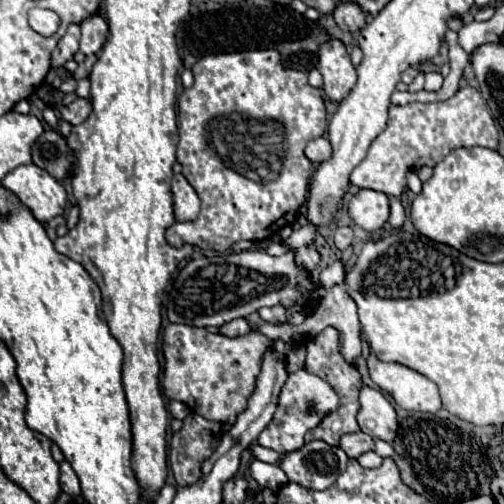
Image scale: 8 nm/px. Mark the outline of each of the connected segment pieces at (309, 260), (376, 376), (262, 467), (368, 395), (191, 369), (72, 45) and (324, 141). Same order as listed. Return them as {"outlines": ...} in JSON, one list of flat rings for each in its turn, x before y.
{"outlines":[[[298,248,294,250,296,252,296,262,300,266,304,266,308,272,314,272,314,268,318,266,318,260,320,260,320,254,314,250,314,248]],[[372,354,368,358,368,370,372,382,382,390,392,394,394,402,404,410,414,412,430,412,442,408,440,394,434,382,418,374,416,370,410,370,402,364,388,364,376,360]],[[252,460,250,464,250,476,262,486,262,488,270,488,272,492,278,492,286,482,286,474,280,470,280,466,276,464,266,464,260,460]],[[364,386,360,392,360,404,358,424,362,432,384,442,392,442,398,430,398,416,388,398,380,390]],[[168,324,162,334,162,352,164,352,164,394,170,400,184,402,192,412,220,422,232,424,240,410,248,404,248,394,252,394,252,386,256,386,256,374,260,374,260,354,268,350,268,338,260,332,248,332,238,338,228,338,222,334,210,334,206,328,184,326,184,324]],[[70,24,66,34,60,38,56,50,52,52,52,68,50,74,46,76,46,82,54,80,54,70,58,66,64,66,68,60,72,60,72,56,78,52,78,40,80,40,80,24]],[[320,136,312,142,308,142,304,154,314,162,314,164,320,164,320,162,326,162,330,156,332,156,332,144,328,142,328,138]]]}

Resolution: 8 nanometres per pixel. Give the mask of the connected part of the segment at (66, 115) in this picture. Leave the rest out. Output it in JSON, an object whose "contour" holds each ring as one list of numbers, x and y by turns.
{"contour":[[76,98,72,104,60,108,62,120,70,122,72,126,84,122,84,118,88,118,90,112,92,112,92,106,88,106,88,98]]}

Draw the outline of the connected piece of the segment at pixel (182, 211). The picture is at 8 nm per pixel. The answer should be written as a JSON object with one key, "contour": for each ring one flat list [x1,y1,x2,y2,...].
{"contour":[[174,174,172,180,172,192,174,192,174,210,178,220,194,220,200,212,200,198,196,190,190,186,190,182,182,174]]}

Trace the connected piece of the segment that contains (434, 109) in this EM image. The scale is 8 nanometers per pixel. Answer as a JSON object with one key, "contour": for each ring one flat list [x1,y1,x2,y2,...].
{"contour":[[464,86,444,102,410,102,406,106,390,106,386,130,372,142,364,162,352,170,350,184,378,190,388,196,400,196,406,190,406,170,436,166,454,148,462,146,484,146,492,150,498,148,498,130,480,90]]}

